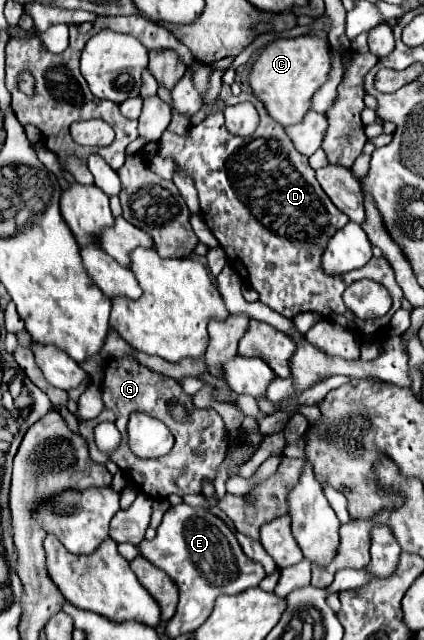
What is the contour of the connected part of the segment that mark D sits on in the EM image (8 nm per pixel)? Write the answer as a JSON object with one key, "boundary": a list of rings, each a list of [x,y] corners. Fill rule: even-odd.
{"boundary":[[[221,85],[217,103],[235,105],[241,101],[251,101],[259,111],[261,123],[253,135],[231,135],[225,129],[223,113],[217,111],[209,113],[197,127],[191,127],[189,137],[163,133],[159,153],[173,157],[177,167],[195,179],[205,225],[217,237],[239,277],[243,277],[245,283],[249,281],[249,285],[259,293],[261,303],[287,319],[293,319],[303,311],[315,311],[329,321],[341,323],[349,331],[357,331],[359,337],[365,337],[365,333],[381,337],[387,331],[393,313],[401,307],[403,297],[393,267],[387,259],[373,256],[365,267],[351,273],[339,277],[323,273],[321,255],[327,239],[349,219],[319,187],[307,157],[293,147],[285,129],[269,117],[265,105],[251,93],[235,97],[229,85]],[[361,279],[373,279],[389,289],[393,305],[387,315],[373,321],[361,321],[345,307],[341,299],[343,291]]]}

